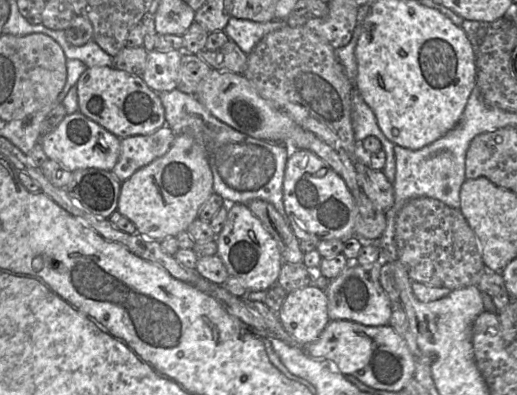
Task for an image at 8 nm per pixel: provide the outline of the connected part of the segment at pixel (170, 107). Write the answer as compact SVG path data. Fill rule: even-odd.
M178 89L156 93L165 110L166 126L170 127L175 135L189 134L202 147L213 173L214 193L220 195L224 201L242 204L248 204L254 199L264 200L271 203L282 216L286 216L283 204L283 181L287 161L291 154L290 149L282 144L270 143L238 132L216 118L194 94L186 94Z

